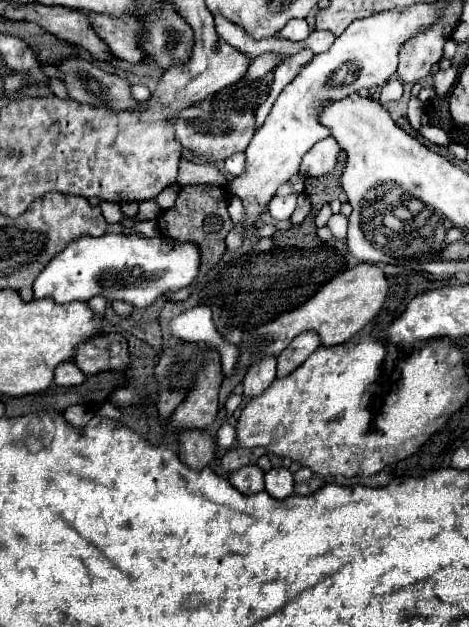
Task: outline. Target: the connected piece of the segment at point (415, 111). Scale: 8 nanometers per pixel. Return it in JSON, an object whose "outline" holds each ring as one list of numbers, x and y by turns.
{"outline":[[411,97,408,103,407,118,411,126,418,131,421,126,421,117,425,112,425,104,418,97]]}

